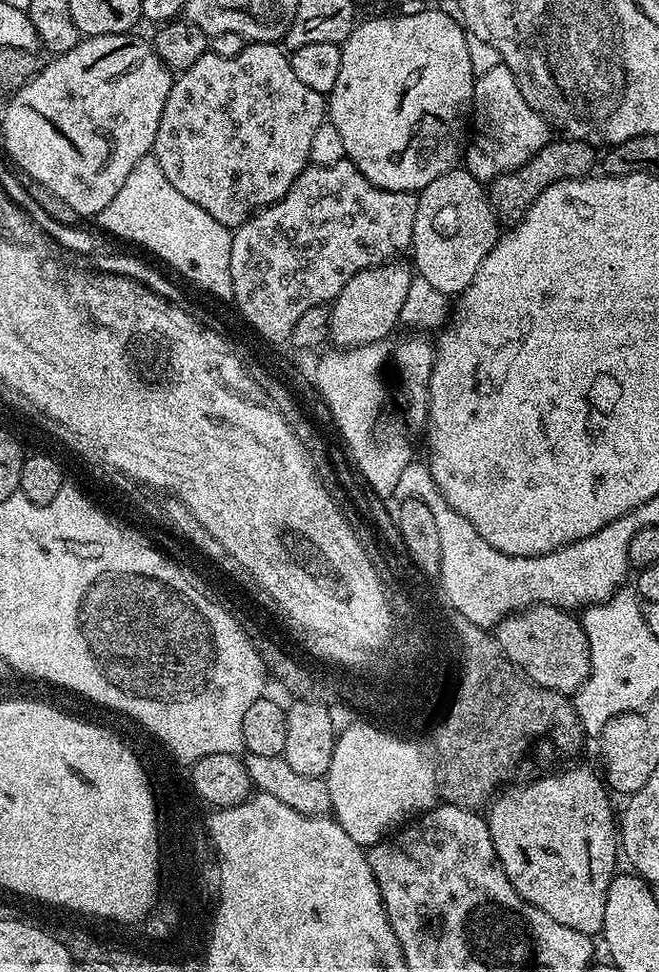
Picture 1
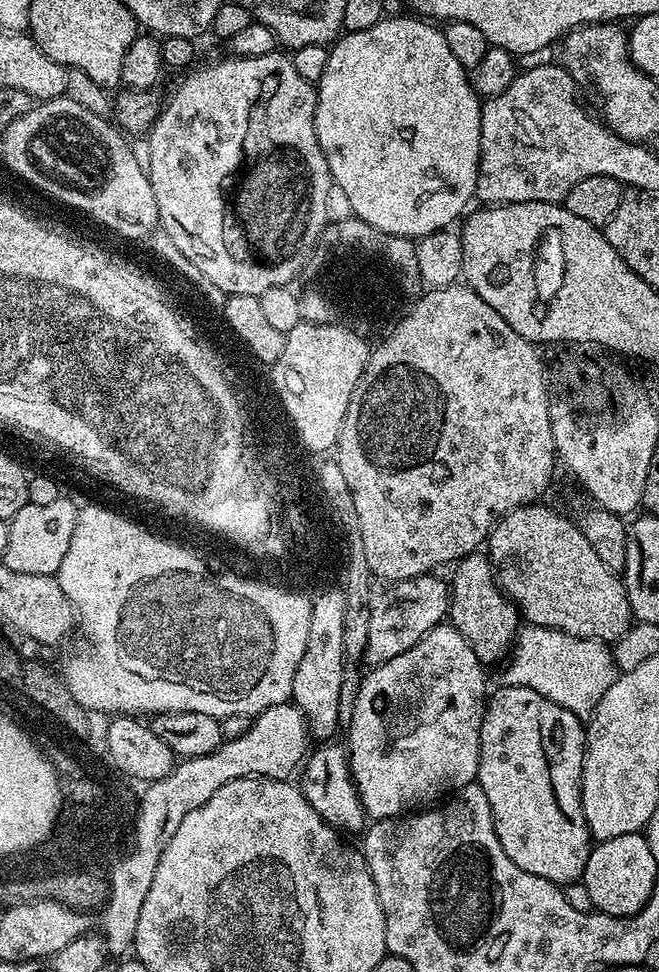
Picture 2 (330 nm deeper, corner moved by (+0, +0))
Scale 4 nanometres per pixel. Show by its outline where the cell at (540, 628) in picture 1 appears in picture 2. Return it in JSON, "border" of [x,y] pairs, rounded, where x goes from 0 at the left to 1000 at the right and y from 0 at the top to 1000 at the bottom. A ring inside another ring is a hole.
{"border":[[[721,568],[704,572],[690,579],[687,586],[681,602],[681,641],[707,656],[728,682],[745,685],[769,674],[778,662],[777,653],[783,648],[788,649],[788,627],[775,614],[766,613],[759,607],[745,579],[733,569]]]}

